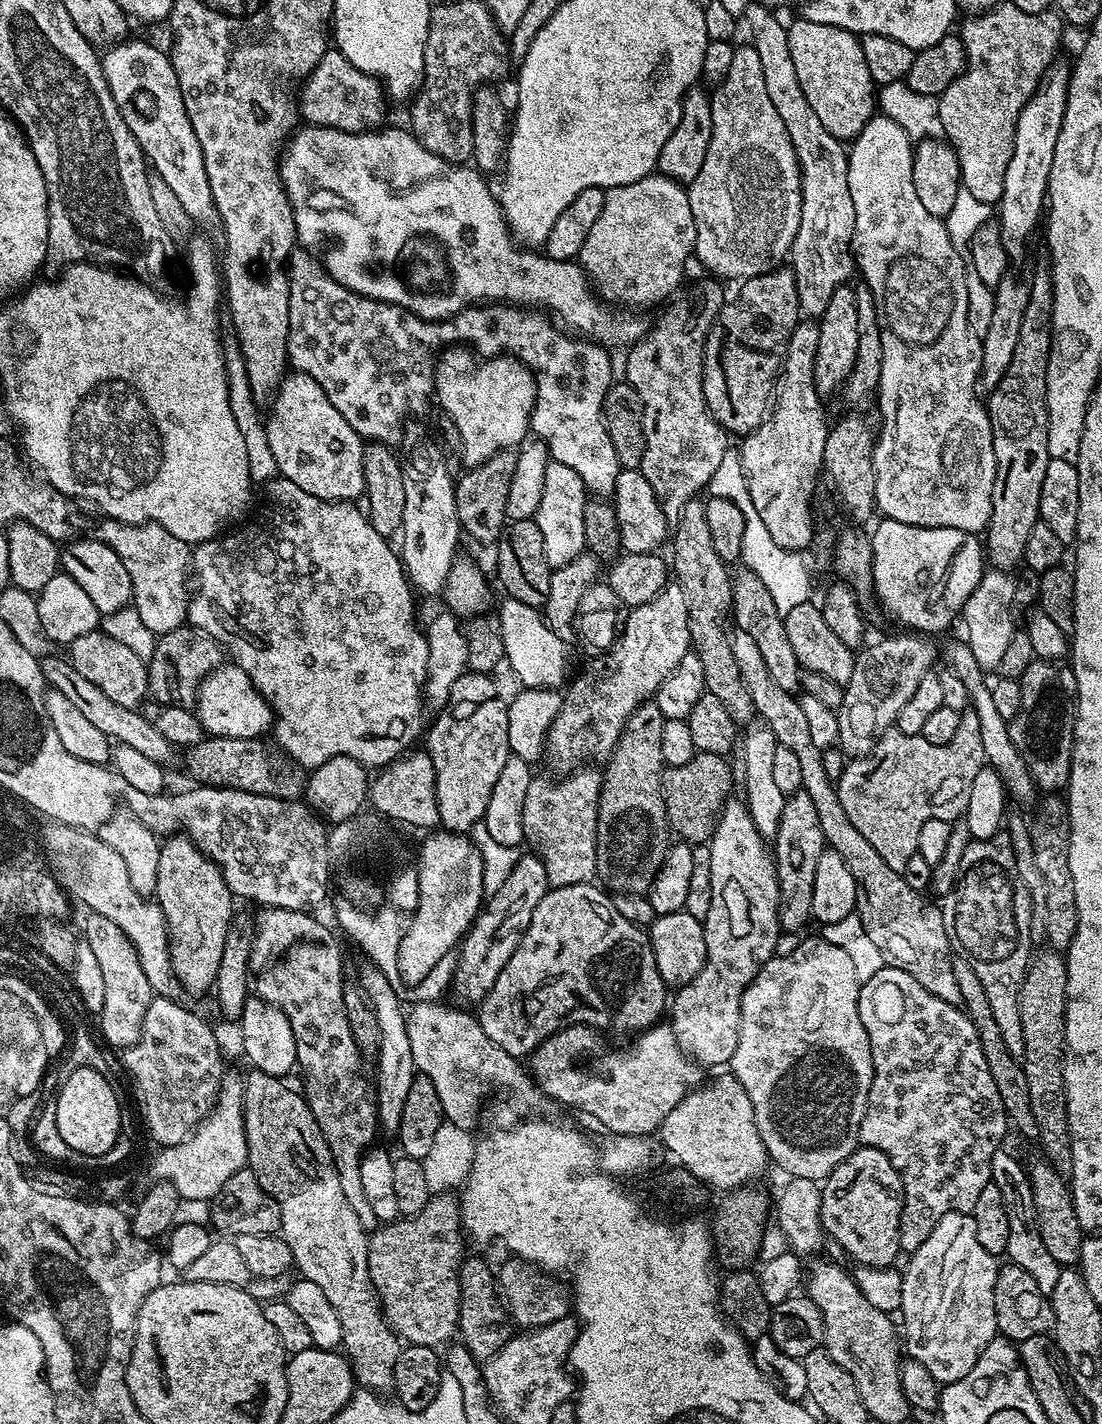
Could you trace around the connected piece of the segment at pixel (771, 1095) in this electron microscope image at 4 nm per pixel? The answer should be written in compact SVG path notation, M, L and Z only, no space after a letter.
M817 938L804 940L785 956L777 954L765 962L742 996L738 1046L730 1072L749 1095L769 1161L789 1177L823 1182L860 1144L860 1127L874 1074L870 1038L862 1018L858 1018L860 986L846 950Z

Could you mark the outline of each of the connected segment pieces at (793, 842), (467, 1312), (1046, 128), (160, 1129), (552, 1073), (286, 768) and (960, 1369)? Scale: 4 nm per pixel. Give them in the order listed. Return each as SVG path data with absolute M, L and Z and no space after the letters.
M802 790L791 793L782 806L782 818L774 841L781 933L800 932L810 924L814 906L814 874L818 871L818 858L822 858L825 847L822 825L818 823L818 809L814 802L810 802L810 794Z
M469 1255L460 1265L460 1323L458 1340L470 1350L477 1362L489 1360L514 1335L508 1309L498 1291L498 1280L488 1264Z
M1063 58L1052 61L1044 71L1044 77L1034 94L1022 106L1014 130L1014 154L1010 154L1010 166L1006 166L1006 183L1002 186L1002 198L998 205L998 223L1002 234L1002 246L1009 258L1024 252L1024 243L1032 236L1036 223L1041 223L1048 198L1050 166L1054 166L1054 146L1058 146L1058 134L1062 130L1062 118L1066 114L1068 83L1073 65Z
M153 995L150 1006L146 1006L146 1018L142 1018L142 1034L138 1042L123 1049L122 1056L128 1080L132 1083L132 1096L149 1138L160 1148L178 1146L208 1116L216 1104L216 1095L220 1093L220 1044L211 1026L198 1013L183 1008L176 998Z
M657 1022L645 1028L629 1052L611 1048L603 1039L607 1040L586 1024L560 1028L530 1054L530 1076L550 1099L593 1116L612 1136L651 1137L670 1110L705 1079L705 1069L678 1046L671 1023Z
M214 736L193 744L188 756L188 772L201 785L229 786L250 794L273 796L283 800L298 800L305 795L306 772L290 757L263 739L247 740Z
M951 1212L946 1214L942 1218L942 1222L938 1222L938 1226L934 1226L934 1230L930 1230L930 1238L926 1238L926 1242L922 1242L922 1246L918 1246L918 1250L912 1253L909 1269L903 1273L902 1300L898 1311L900 1316L904 1315L902 1336L906 1341L907 1355L913 1360L922 1362L922 1366L926 1366L926 1370L930 1370L930 1374L934 1374L934 1378L941 1386L958 1382L958 1378L966 1378L966 1374L970 1374L970 1370L974 1370L982 1350L986 1350L986 1346L991 1340L997 1339L996 1315L994 1314L994 1282L996 1281L997 1271L997 1257L991 1256L982 1247L982 1242L978 1242L978 1230L974 1226L974 1218L967 1212Z

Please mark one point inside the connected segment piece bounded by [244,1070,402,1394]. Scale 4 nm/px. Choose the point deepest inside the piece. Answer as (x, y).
(286, 1152)

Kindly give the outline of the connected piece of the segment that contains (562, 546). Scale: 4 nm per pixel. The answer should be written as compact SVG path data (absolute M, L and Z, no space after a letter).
M549 459L546 482L542 486L542 502L538 502L534 519L538 530L542 530L542 546L546 550L548 565L553 570L566 566L574 557L585 551L583 514L589 499L590 493L582 478L570 466L562 466L562 462Z

